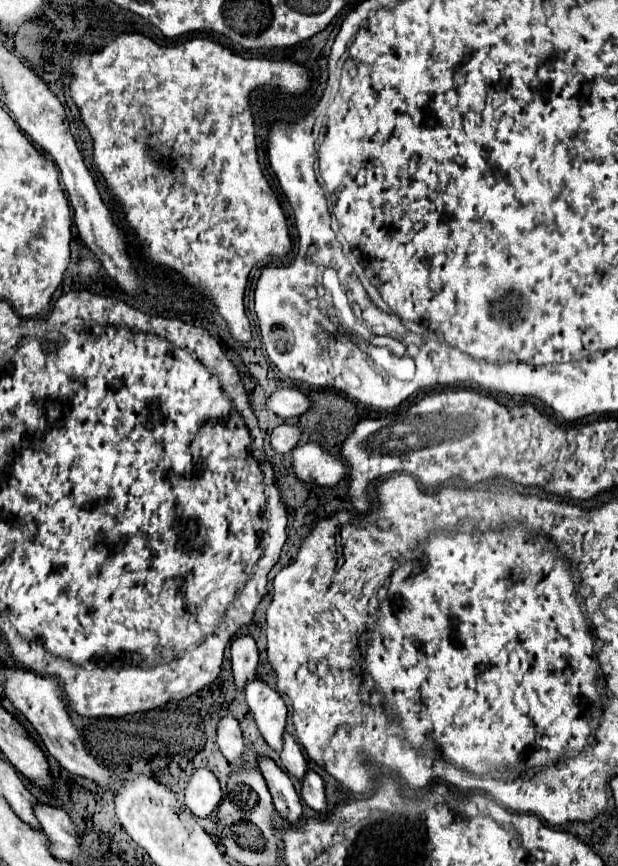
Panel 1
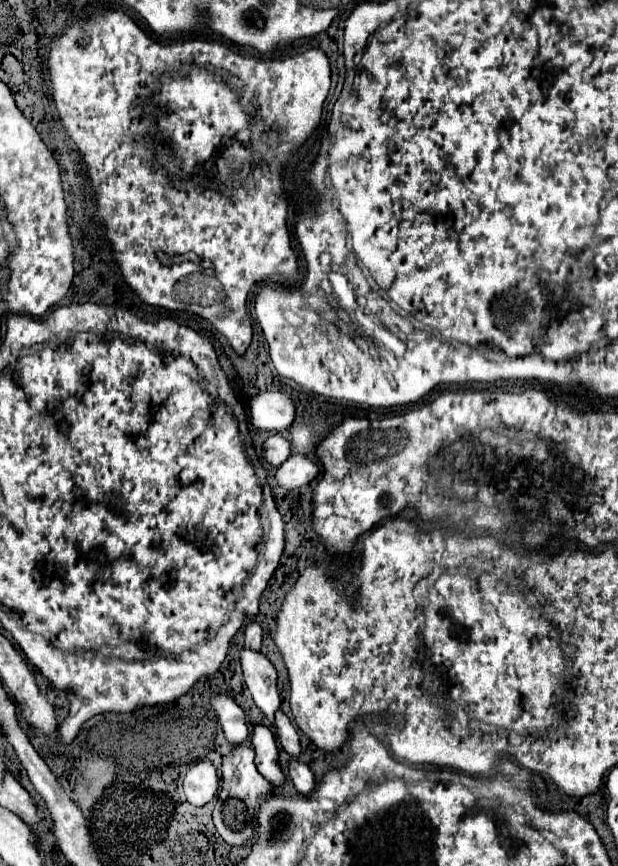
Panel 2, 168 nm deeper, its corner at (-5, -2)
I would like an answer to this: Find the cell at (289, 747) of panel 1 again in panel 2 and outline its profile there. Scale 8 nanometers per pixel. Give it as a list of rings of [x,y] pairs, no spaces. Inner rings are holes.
[[[281,710],[275,712],[275,728],[277,728],[277,736],[279,736],[281,746],[283,746],[293,758],[299,756],[299,752],[301,752],[299,732],[295,730],[295,726],[291,724],[291,720],[289,720]]]

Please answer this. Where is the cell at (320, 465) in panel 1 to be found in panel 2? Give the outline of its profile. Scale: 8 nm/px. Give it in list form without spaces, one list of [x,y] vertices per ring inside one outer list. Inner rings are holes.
[[[293,454],[277,468],[275,480],[283,490],[293,492],[293,490],[309,484],[317,476],[319,476],[319,466],[313,460],[301,456],[301,454]]]

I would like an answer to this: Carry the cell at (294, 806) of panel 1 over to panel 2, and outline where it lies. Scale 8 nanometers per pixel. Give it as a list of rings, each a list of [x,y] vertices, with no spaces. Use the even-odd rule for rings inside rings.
[[[253,724],[253,748],[257,752],[255,756],[255,764],[257,764],[257,770],[275,786],[283,786],[285,778],[283,778],[283,772],[279,768],[279,762],[277,762],[277,744],[275,744],[275,736],[273,732],[263,726],[263,724]]]

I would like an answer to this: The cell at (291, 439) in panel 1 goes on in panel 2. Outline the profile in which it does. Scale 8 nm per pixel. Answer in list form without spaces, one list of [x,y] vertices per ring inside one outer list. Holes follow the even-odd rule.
[[[271,434],[267,440],[265,440],[265,452],[263,452],[263,458],[271,464],[271,466],[281,466],[291,454],[291,448],[289,448],[289,442],[279,436],[279,434]]]

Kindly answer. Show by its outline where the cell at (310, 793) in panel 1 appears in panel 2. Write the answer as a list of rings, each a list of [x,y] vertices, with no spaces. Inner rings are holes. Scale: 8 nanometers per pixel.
[[[291,760],[289,762],[289,778],[291,778],[291,782],[295,784],[295,788],[301,792],[301,794],[309,794],[311,790],[313,790],[313,786],[315,786],[315,776],[313,776],[313,772],[311,772],[311,768],[305,764],[305,762],[301,762],[301,760]]]

